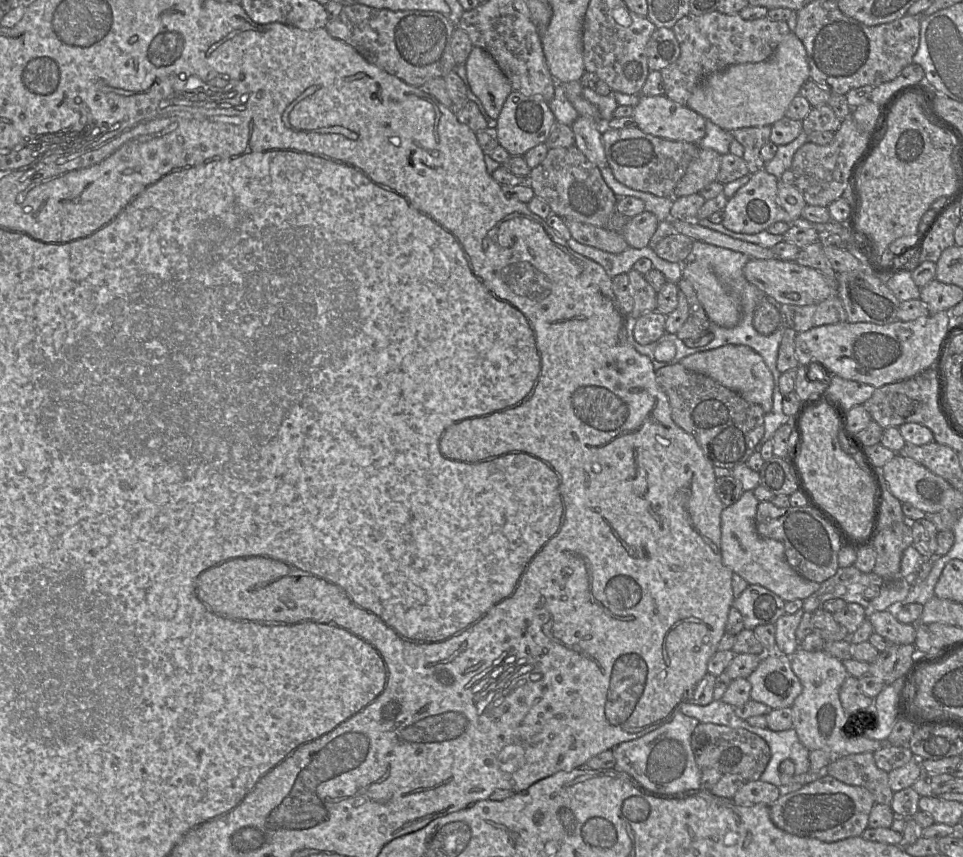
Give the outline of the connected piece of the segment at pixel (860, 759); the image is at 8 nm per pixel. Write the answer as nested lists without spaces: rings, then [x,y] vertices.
[[[871,752],[834,757],[825,774],[845,784],[865,787],[876,803],[890,805],[892,802],[894,791],[889,785],[888,773],[877,767]]]

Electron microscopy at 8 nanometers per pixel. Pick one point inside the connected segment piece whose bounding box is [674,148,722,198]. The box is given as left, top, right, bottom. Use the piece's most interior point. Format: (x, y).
(704, 169)

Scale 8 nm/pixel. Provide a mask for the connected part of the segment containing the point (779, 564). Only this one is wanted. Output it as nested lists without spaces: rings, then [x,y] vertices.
[[[745,491],[733,505],[721,513],[721,555],[723,563],[749,584],[765,587],[785,602],[804,600],[816,592],[820,584],[803,578],[787,562],[785,547],[780,541],[760,536],[756,529],[756,513],[760,501],[752,491]]]

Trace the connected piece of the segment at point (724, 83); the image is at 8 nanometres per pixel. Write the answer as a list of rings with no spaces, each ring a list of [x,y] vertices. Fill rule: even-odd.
[[[790,32],[773,55],[762,62],[735,64],[714,72],[694,89],[687,106],[724,130],[772,125],[786,115],[801,86],[810,79],[803,42]]]

